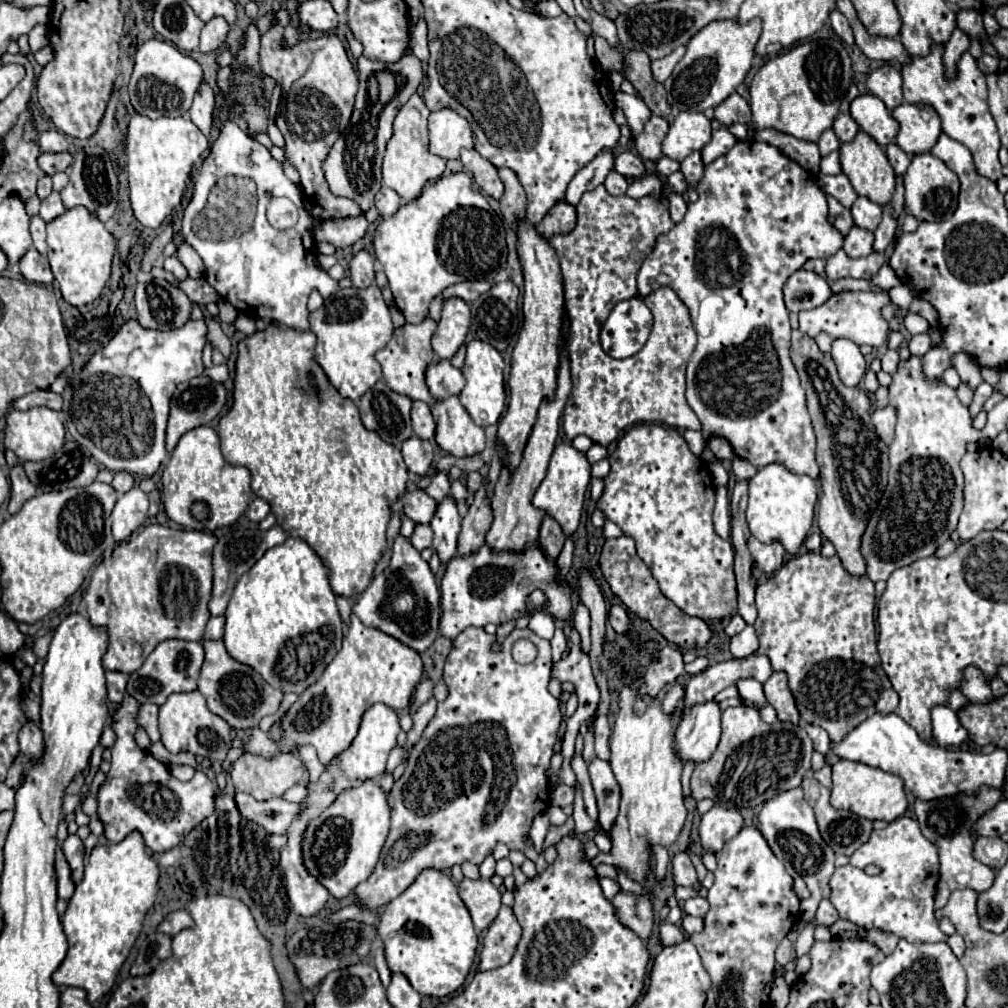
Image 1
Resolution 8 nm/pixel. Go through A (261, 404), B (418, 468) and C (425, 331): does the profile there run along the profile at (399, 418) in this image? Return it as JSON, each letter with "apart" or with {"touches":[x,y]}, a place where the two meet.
{"A":{"touches":[374,431]},"B":{"touches":[405,440]},"C":{"touches":[394,391]}}

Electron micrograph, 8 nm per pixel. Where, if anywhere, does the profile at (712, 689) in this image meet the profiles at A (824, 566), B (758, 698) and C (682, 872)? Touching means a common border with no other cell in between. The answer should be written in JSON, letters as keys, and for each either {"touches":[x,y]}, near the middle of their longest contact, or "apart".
{"A":{"touches":[768,658]},"B":{"touches":[749,679]},"C":"apart"}

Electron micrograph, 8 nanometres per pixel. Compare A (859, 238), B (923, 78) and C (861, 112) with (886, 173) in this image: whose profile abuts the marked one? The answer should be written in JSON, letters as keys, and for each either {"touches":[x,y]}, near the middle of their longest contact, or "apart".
{"A":"apart","B":"apart","C":{"touches":[872,138]}}

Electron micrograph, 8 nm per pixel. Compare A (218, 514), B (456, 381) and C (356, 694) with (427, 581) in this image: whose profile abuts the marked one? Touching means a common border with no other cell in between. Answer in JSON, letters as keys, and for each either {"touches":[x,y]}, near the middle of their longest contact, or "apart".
{"A":"apart","B":"apart","C":{"touches":[387,634]}}

